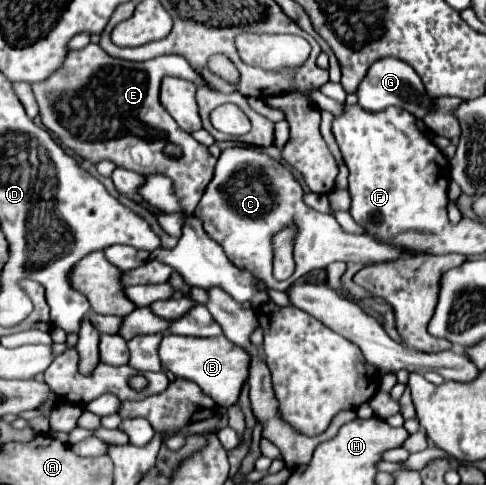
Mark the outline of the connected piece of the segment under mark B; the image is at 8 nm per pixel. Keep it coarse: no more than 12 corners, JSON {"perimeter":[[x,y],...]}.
{"perimeter":[[225,336],[161,340],[161,368],[217,406],[237,402],[249,356]]}

